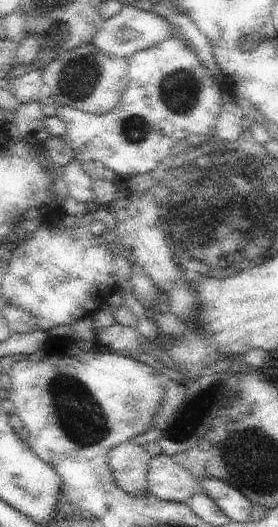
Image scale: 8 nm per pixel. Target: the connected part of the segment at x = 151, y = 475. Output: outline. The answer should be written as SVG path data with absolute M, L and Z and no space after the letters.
M167 454L151 458L148 467L147 492L155 497L184 503L203 486L193 476L186 465L181 465Z

